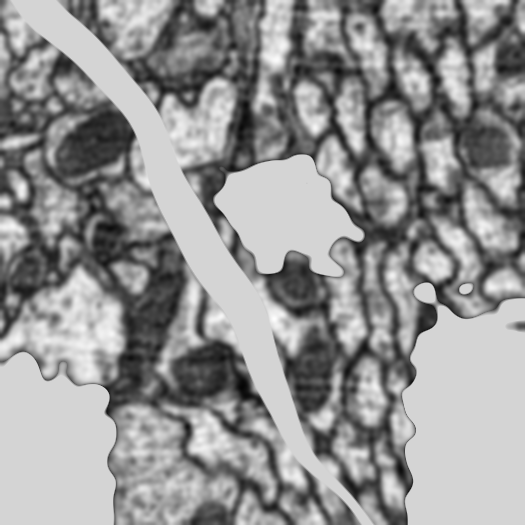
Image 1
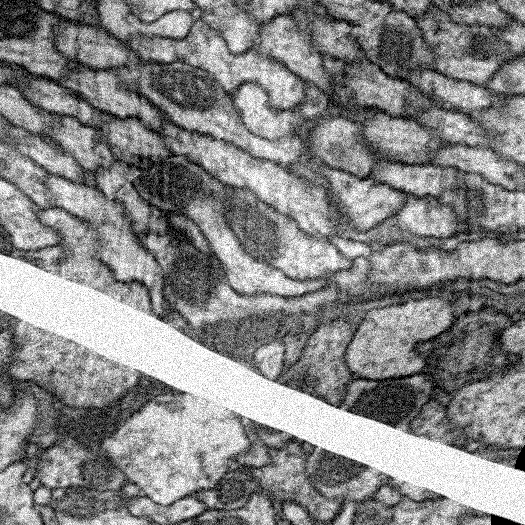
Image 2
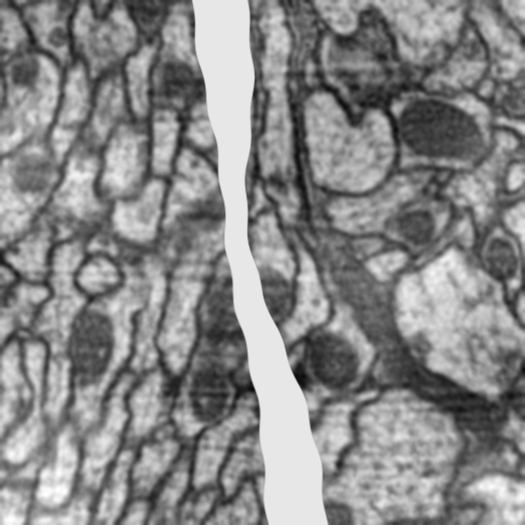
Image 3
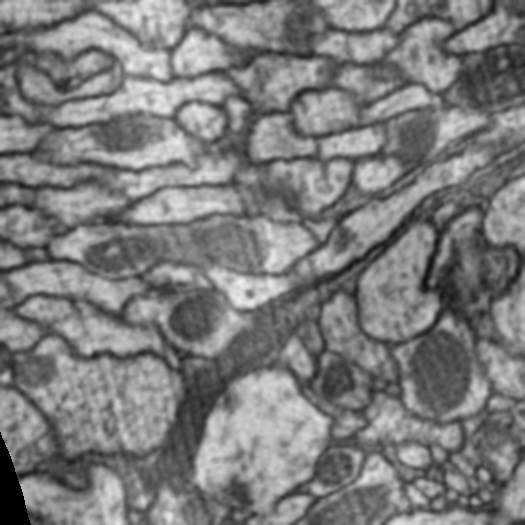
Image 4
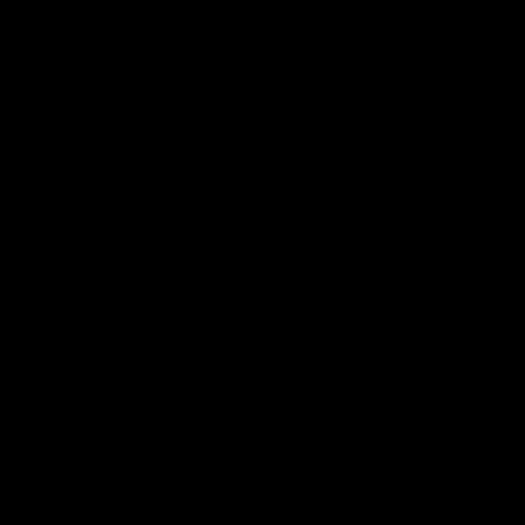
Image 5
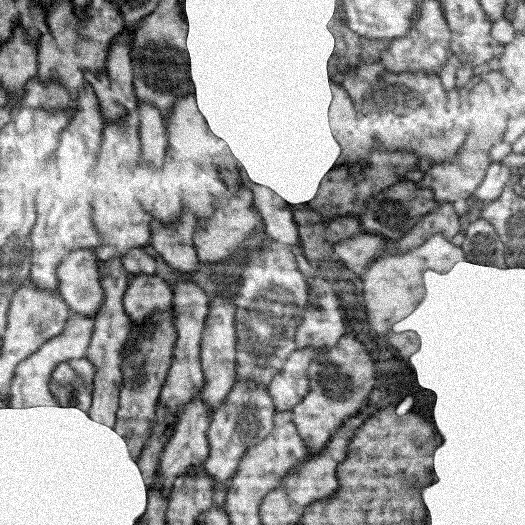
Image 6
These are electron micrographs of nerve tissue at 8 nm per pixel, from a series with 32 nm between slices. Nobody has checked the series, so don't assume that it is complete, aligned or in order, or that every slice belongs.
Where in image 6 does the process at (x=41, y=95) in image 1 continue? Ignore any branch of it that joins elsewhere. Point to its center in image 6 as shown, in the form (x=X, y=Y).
(x=471, y=32)

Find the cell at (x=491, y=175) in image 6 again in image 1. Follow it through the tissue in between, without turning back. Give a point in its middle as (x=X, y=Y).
(x=20, y=189)

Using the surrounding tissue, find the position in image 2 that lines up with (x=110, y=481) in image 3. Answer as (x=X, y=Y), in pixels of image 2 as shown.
(x=66, y=95)

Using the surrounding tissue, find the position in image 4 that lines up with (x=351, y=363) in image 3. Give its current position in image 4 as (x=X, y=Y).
(x=200, y=335)

